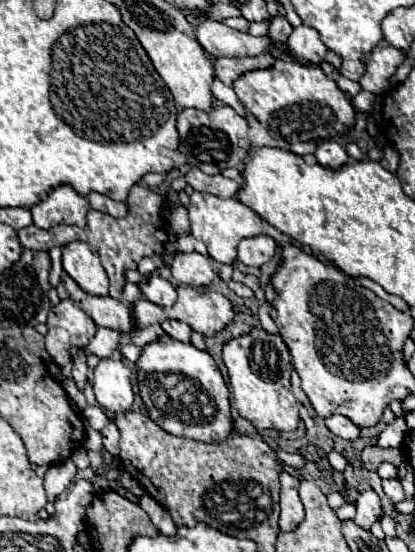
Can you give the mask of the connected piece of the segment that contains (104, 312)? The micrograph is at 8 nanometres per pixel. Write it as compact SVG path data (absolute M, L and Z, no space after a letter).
M65 272L61 274L61 284L67 288L69 298L77 302L77 306L85 310L95 320L97 326L107 326L107 328L121 330L121 332L127 332L133 328L133 316L131 316L131 308L127 306L127 302L115 300L111 296L91 296L83 292L77 286L77 282Z

